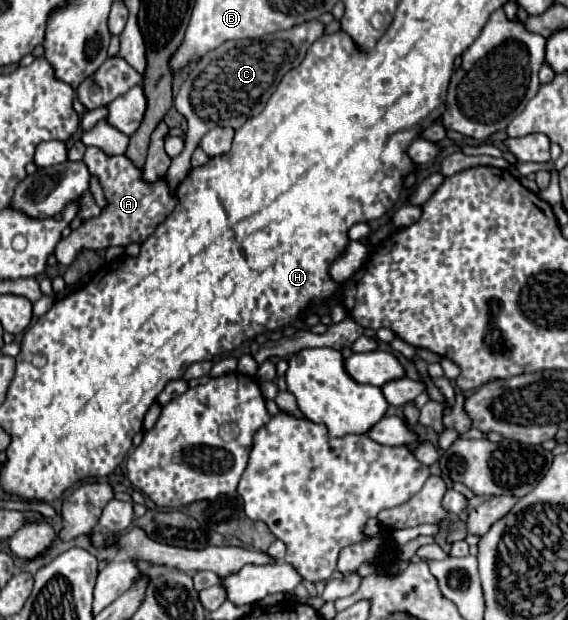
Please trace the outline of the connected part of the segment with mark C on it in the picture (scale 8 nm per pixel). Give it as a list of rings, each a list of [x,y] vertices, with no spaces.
[[[306,21],[288,31],[276,31],[260,39],[226,41],[214,51],[208,51],[192,67],[188,79],[182,83],[178,95],[174,97],[174,107],[186,117],[188,129],[184,151],[172,159],[172,165],[166,173],[170,191],[176,191],[180,181],[188,175],[190,155],[198,147],[202,135],[206,135],[214,127],[238,129],[242,127],[242,123],[246,123],[246,119],[258,115],[266,107],[270,95],[276,91],[286,71],[302,63],[310,43],[314,43],[314,39],[318,39],[322,33],[324,25],[320,21]]]

